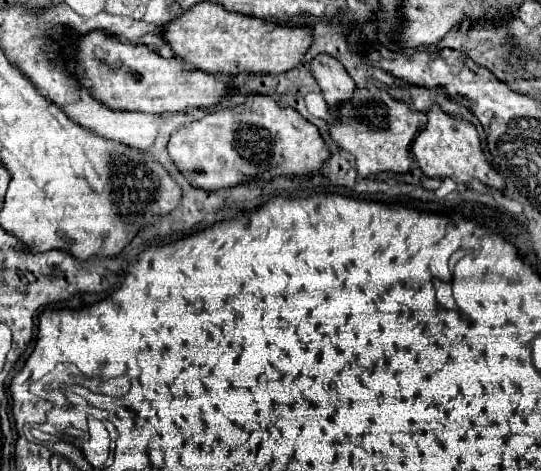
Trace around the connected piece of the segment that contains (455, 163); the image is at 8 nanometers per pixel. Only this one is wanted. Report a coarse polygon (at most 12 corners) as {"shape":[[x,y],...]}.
{"shape":[[433,104],[411,152],[427,176],[505,188],[473,122]]}

